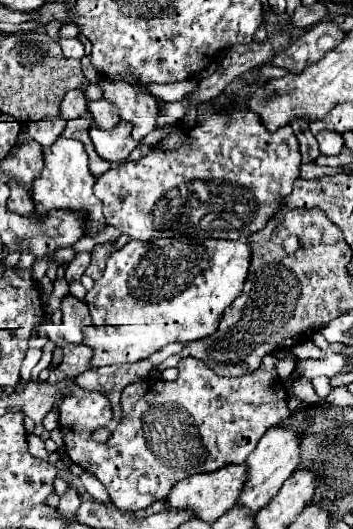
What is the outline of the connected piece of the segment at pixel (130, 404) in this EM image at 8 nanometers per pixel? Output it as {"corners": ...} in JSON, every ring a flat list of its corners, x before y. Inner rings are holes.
{"corners":[[269,354,267,358,263,358,259,370,253,370,243,378,221,378,211,372,211,368,207,368,203,362,195,358,183,358,179,362,179,378,175,382,149,378,131,384,123,390,123,420,113,418,111,404,103,394,83,392,79,386,67,380,67,384,71,384,71,394,59,404,65,452,75,464,79,464,83,470,101,480,101,484,111,496,113,506,117,506,121,512,135,512,147,508,157,500,165,500,169,490,183,478,201,472,215,472,227,464,243,464,245,458,257,446,259,438,269,428,281,426,281,422,289,418,287,390,275,370,275,364,277,358],[97,428,109,430,111,436,107,442,95,442,91,438]]}

